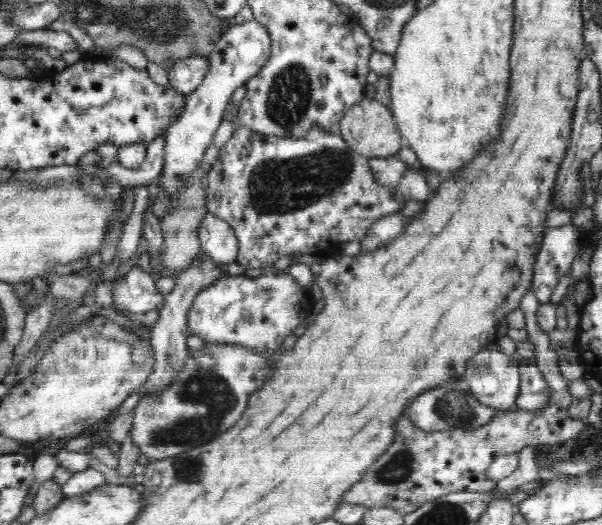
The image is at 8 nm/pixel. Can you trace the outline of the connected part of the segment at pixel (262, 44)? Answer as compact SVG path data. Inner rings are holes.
M256 19L243 24L232 23L218 39L217 45L208 56L210 59L208 74L194 92L185 96L185 109L181 112L181 117L178 117L165 132L165 163L161 173L162 179L158 177L157 182L160 189L170 193L170 203L176 194L188 192L190 178L194 178L194 172L202 164L204 152L213 142L216 129L223 120L222 115L228 108L234 90L258 74L266 64L269 60L270 45L269 27L262 26Z

